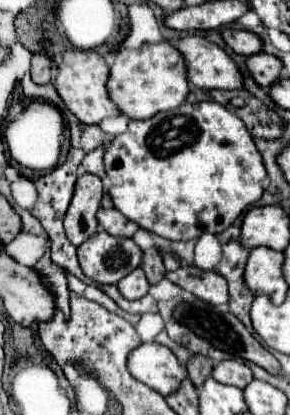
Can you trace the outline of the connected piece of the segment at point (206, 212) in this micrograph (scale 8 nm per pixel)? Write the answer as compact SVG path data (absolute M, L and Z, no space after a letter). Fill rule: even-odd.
M183 102L179 108L159 112L153 118L131 120L127 132L113 138L103 162L113 182L109 188L113 206L141 228L167 240L195 240L205 232L223 232L241 212L259 202L263 184L267 184L267 172L249 130L217 102Z

